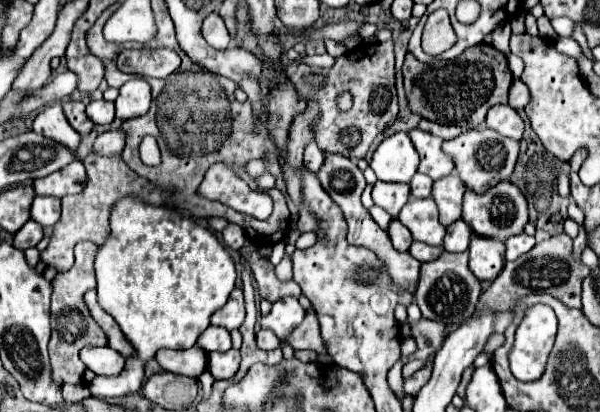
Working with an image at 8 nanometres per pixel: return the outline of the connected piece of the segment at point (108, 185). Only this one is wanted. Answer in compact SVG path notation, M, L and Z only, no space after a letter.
M90 153L84 159L86 171L88 171L88 183L86 189L80 195L62 197L62 217L52 227L52 237L48 247L42 251L42 261L50 267L56 267L58 273L68 271L74 265L74 245L78 241L92 241L96 245L104 245L104 241L110 235L110 209L112 205L122 197L140 197L146 203L162 205L164 203L164 191L154 187L148 179L136 175L122 159L120 155L114 157L98 157L96 153Z

